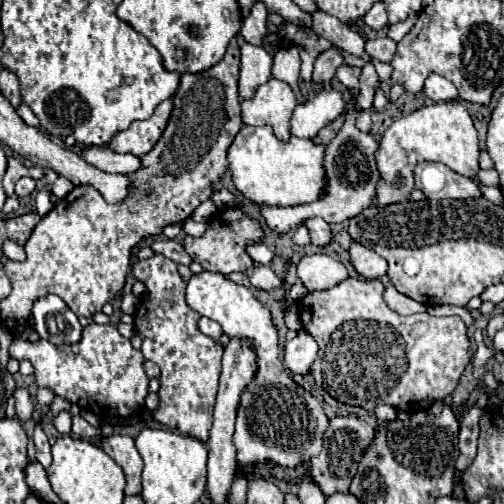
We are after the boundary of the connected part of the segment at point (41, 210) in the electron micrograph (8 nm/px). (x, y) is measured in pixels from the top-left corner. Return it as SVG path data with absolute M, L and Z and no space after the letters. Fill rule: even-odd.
M46 190L38 192L38 196L36 196L36 208L38 208L38 214L40 214L40 216L46 216L46 214L52 210L50 192L46 192Z

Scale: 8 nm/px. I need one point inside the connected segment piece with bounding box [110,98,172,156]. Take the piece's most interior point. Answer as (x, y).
(139, 139)

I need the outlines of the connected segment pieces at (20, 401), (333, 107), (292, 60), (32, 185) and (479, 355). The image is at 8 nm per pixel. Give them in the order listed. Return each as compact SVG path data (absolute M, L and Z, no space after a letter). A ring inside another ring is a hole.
M18 388L14 392L14 398L16 398L16 418L20 422L26 422L32 418L32 412L34 412L34 406L30 402L30 396L28 396L28 390L24 388Z
M332 86L318 88L304 104L296 104L290 120L290 134L298 138L314 138L340 114L344 114L342 92Z
M280 46L274 54L274 66L272 66L272 76L278 80L288 82L296 96L298 102L304 102L300 90L298 90L298 72L300 72L300 56L294 46Z
M24 176L24 178L20 178L20 180L16 182L16 196L18 196L18 198L30 196L34 190L36 190L36 180L30 178L30 176Z
M476 330L474 333L474 339L477 345L477 350L475 352L475 358L473 360L474 368L479 368L484 365L491 357L495 354L495 350L489 348L484 343L484 337L481 330Z

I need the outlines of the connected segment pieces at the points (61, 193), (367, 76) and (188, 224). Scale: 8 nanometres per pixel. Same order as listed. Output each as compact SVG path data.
M58 176L56 178L56 182L54 182L54 186L52 186L52 192L62 200L70 190L74 188L74 184L72 182L68 182L68 178L64 178L64 176Z
M368 62L364 66L364 72L360 76L360 96L358 96L358 106L362 110L370 110L372 108L372 100L374 100L374 94L380 86L380 80L378 80L378 74L374 70L374 66Z
M184 220L182 222L182 230L186 232L186 234L190 234L190 236L204 236L204 230L208 228L208 224L206 222L194 222L194 220Z

